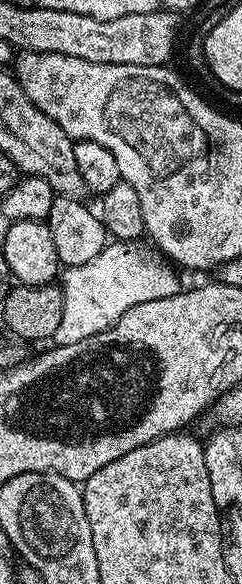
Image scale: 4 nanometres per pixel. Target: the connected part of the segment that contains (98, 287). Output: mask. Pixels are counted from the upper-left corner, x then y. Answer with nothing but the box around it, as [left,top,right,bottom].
[53,242,183,344]

